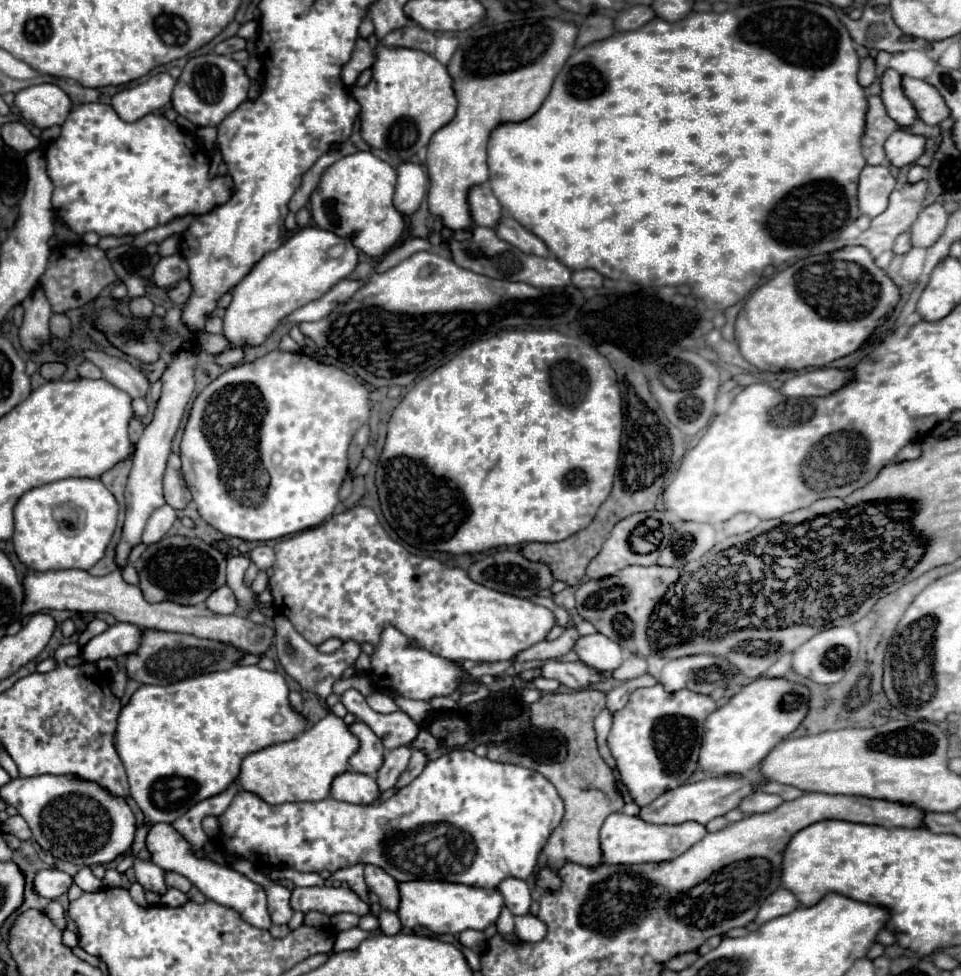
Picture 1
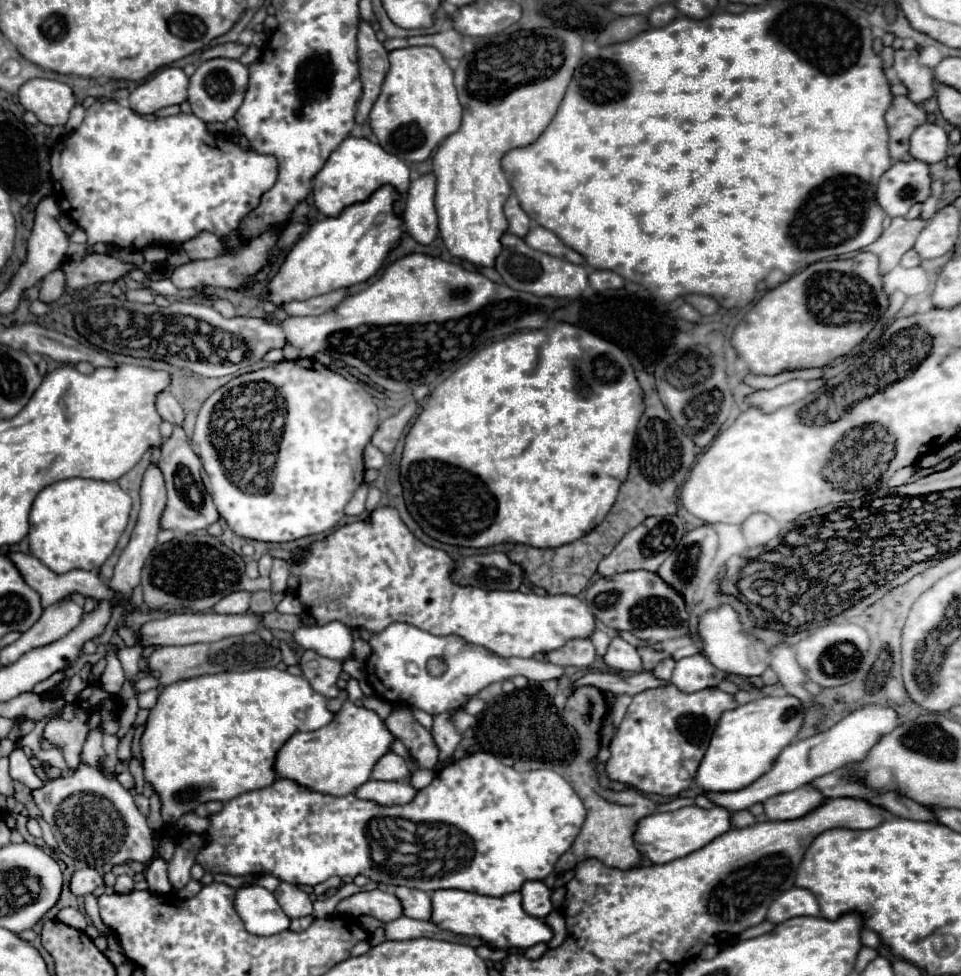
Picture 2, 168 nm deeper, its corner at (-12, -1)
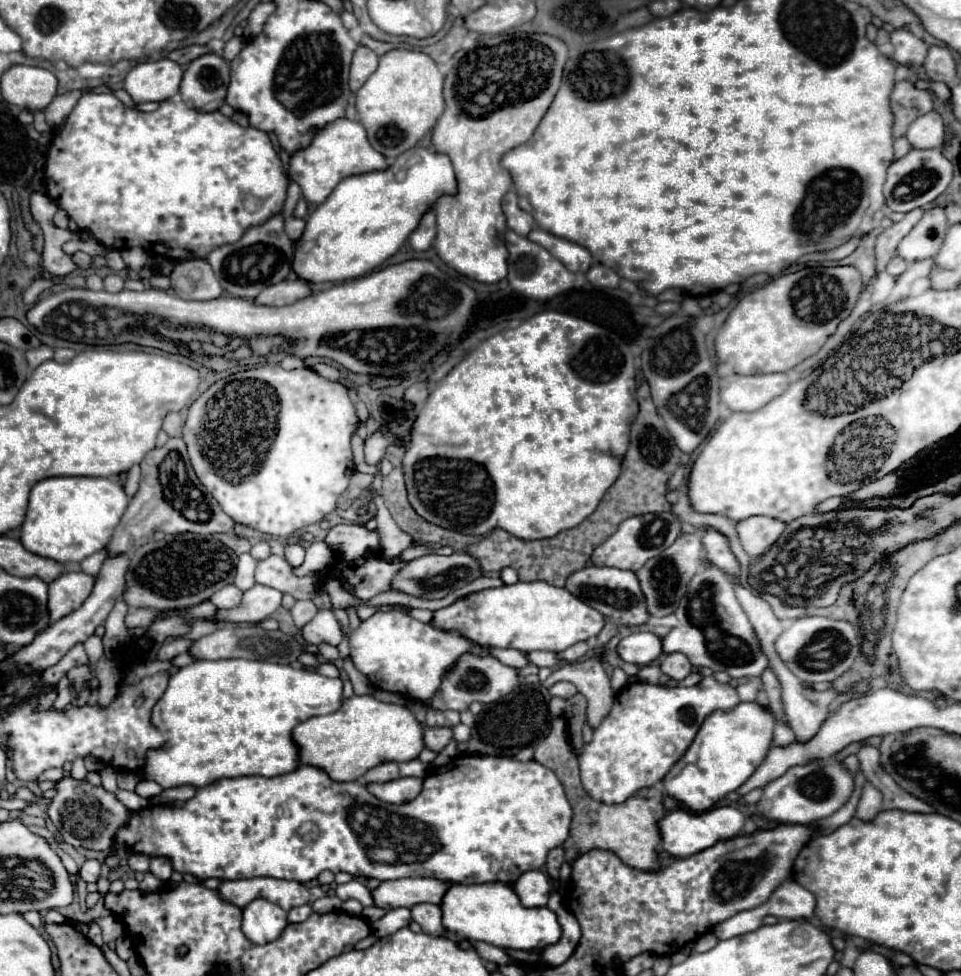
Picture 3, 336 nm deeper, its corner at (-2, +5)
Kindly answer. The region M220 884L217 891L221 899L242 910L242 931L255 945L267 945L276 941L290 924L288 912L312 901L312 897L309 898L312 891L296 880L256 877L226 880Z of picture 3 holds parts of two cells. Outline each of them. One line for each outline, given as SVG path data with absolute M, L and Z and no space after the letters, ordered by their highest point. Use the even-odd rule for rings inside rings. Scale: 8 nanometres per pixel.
M256 877L226 880L220 884L217 891L221 899L241 910L260 898L275 903L287 912L312 901L312 897L309 898L312 891L296 880Z
M255 899L242 909L242 931L255 945L276 941L288 924L288 912L266 899Z

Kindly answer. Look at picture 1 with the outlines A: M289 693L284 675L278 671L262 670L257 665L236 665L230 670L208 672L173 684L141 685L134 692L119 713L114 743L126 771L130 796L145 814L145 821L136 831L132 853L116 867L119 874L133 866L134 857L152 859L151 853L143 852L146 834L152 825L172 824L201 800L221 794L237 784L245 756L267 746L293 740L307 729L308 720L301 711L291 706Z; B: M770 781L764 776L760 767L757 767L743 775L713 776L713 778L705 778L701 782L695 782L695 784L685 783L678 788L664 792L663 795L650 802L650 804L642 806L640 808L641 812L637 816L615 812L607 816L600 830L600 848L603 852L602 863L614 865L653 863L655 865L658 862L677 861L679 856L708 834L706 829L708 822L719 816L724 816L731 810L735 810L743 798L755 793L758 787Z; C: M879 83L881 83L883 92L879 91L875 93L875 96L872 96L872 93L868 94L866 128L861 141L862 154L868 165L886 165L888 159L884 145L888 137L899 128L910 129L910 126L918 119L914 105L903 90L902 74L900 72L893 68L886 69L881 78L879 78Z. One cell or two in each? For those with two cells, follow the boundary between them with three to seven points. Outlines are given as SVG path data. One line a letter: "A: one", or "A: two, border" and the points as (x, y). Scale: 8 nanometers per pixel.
A: one
B: two, border (638, 816), (652, 823), (680, 823), (693, 820), (705, 825)
C: two, border (878, 93), (880, 100), (885, 106), (886, 113), (900, 127)

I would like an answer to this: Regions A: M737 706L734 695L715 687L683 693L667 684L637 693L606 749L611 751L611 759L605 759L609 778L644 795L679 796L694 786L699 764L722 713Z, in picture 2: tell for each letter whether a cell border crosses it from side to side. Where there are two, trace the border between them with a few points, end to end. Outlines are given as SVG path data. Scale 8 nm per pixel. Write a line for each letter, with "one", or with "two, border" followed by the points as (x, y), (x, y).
A: one

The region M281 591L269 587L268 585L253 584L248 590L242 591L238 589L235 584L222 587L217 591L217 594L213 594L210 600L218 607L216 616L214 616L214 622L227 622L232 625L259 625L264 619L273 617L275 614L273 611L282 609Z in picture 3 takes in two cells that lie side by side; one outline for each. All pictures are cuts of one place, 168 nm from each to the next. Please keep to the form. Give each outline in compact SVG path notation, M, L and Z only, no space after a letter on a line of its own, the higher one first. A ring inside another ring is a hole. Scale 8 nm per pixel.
M235 584L222 587L217 591L217 594L213 594L210 600L218 607L218 610L229 610L239 606L243 597L244 591L238 589Z
M253 584L245 590L239 606L229 610L218 610L214 622L232 625L259 625L264 619L273 617L273 611L282 609L281 591L268 585Z

